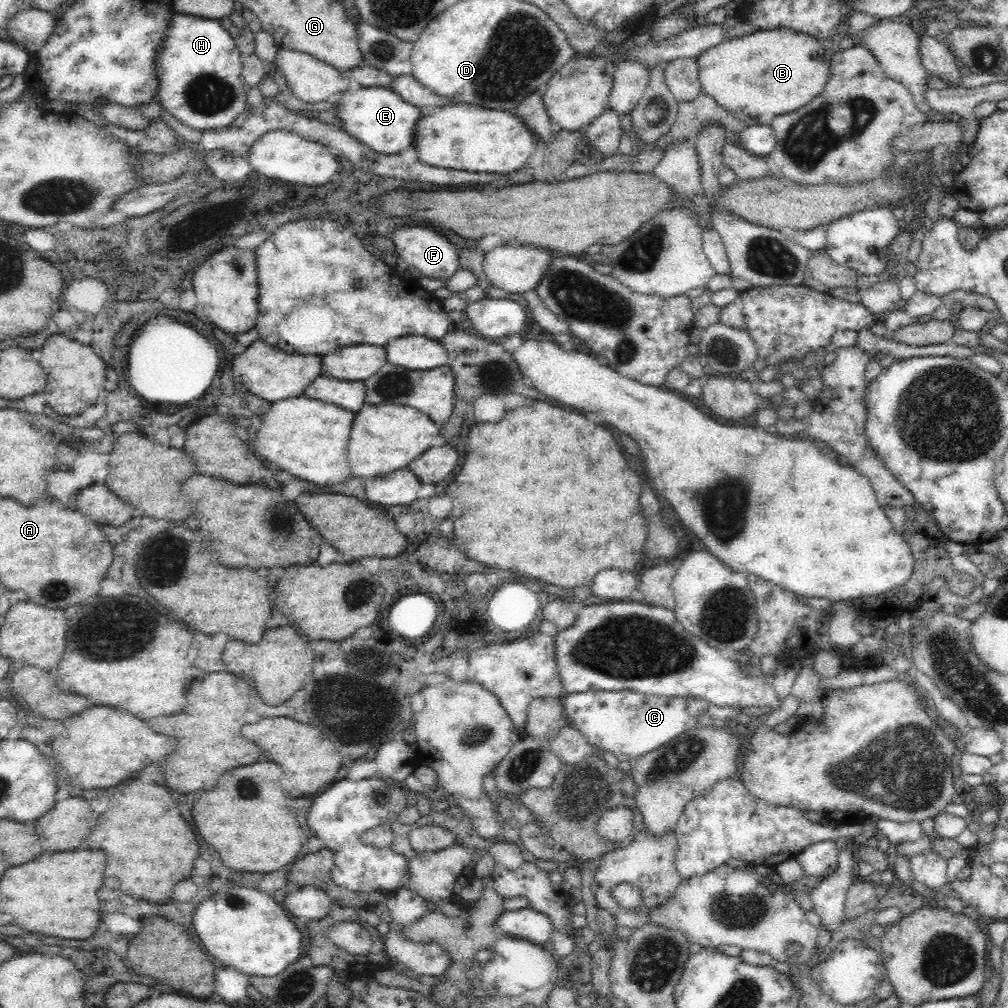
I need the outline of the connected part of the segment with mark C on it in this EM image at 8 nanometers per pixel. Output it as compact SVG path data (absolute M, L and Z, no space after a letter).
M599 690L565 694L562 697L563 712L570 726L583 734L585 740L604 751L613 753L619 761L632 761L647 753L652 753L656 748L667 744L684 730L700 726L698 717L707 714L708 704L701 698L668 698L655 694L642 694L632 690Z

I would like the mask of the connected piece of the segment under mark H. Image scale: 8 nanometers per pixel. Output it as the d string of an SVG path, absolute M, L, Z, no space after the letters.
M174 11L172 24L168 26L168 35L156 54L156 77L160 81L156 96L159 105L190 128L212 132L227 128L247 106L247 91L241 77L241 56L235 40L228 33L226 22Z

